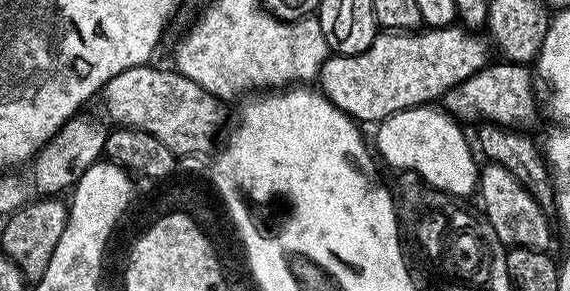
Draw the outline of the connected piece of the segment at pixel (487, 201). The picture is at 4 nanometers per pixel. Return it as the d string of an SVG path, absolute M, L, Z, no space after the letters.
M486 164L479 173L480 208L490 220L489 229L492 236L497 236L505 247L514 249L544 249L549 246L549 221L546 210L530 195L529 189L511 171L502 165Z

